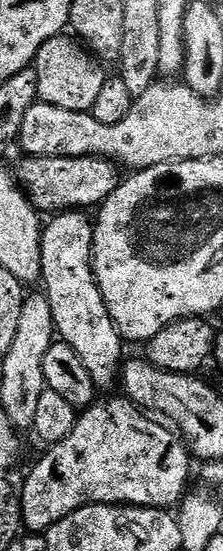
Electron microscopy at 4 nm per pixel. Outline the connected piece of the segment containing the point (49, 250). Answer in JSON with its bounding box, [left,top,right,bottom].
[39,212,127,391]

